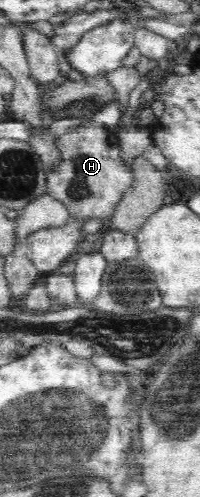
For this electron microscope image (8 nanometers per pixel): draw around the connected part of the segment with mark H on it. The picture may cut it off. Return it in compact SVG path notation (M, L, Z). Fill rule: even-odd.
M88 120L68 133L59 135L56 146L60 152L60 163L47 169L46 194L60 200L68 208L69 216L84 221L98 218L102 220L102 230L107 229L115 207L133 182L131 165L123 163L116 135L104 124Z

